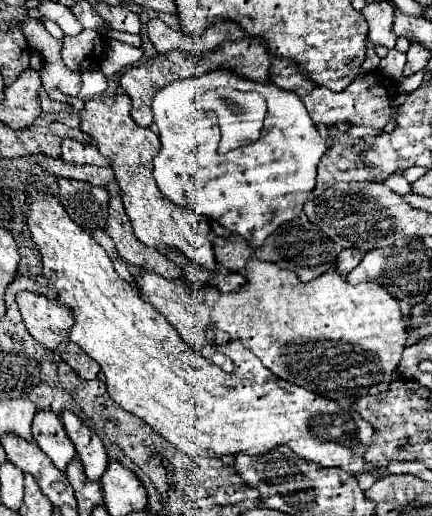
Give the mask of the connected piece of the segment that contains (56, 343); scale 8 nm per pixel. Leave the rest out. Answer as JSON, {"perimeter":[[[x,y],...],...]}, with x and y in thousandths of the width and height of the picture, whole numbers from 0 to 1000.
{"perimeter":[[[49,564],[39,572],[39,591],[44,591],[44,603],[53,610],[53,622],[67,638],[67,645],[109,676],[127,680],[141,688],[141,696],[150,703],[160,703],[160,711],[192,734],[220,734],[234,719],[234,711],[201,688],[192,684],[164,657],[160,657],[160,641],[169,634],[169,607],[155,591],[146,591],[137,579],[109,579],[104,572],[90,572],[90,568],[72,568],[72,564]]]}

